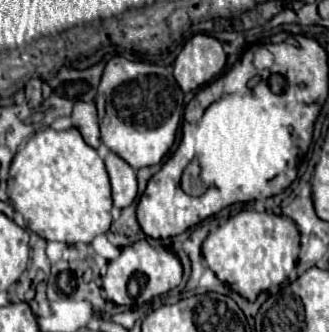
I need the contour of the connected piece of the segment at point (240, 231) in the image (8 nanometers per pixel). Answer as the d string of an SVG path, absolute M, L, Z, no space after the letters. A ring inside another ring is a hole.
M244 210L232 216L216 232L212 232L202 244L202 256L208 268L218 276L220 282L228 284L234 292L238 292L250 302L254 302L260 292L286 280L286 272L282 268L284 244L298 244L300 240L298 228L290 218L282 220L286 226L276 226L278 220L278 216L266 212L260 214L254 210Z

